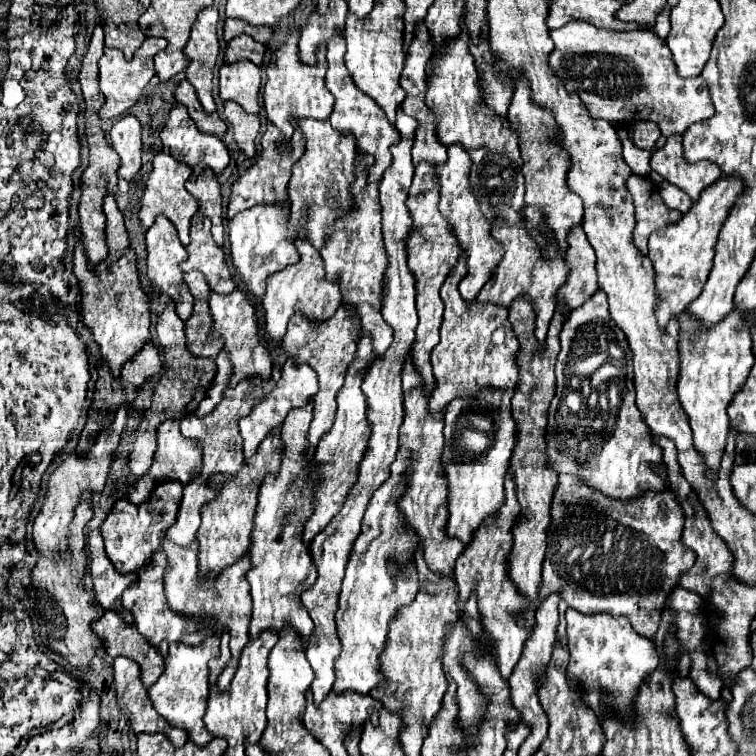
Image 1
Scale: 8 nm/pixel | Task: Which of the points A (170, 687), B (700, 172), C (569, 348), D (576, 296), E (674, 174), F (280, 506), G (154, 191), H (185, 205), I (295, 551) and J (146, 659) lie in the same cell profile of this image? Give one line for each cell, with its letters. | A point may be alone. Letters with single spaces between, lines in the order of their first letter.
A
B E
C
D
F I
G H
J

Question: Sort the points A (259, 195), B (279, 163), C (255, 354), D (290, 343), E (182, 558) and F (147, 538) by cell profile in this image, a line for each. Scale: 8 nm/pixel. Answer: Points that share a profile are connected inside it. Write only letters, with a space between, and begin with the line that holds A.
A B
C
D
E
F

